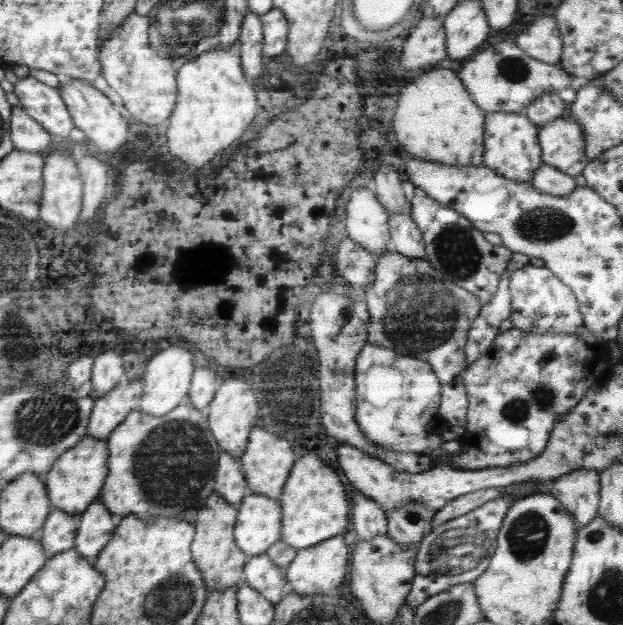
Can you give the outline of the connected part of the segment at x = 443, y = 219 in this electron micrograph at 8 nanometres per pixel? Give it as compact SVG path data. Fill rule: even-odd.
M415 188L409 213L422 234L426 259L442 272L444 278L474 293L481 306L485 306L496 292L513 252L504 245L490 244L468 218L433 200L422 188Z

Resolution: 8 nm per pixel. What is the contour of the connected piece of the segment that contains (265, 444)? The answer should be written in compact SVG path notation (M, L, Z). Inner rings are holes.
M254 428L250 430L248 444L244 454L240 458L241 471L251 491L250 494L266 496L267 498L279 501L282 490L290 470L294 466L296 457L292 454L290 444L270 432L266 432L264 428Z

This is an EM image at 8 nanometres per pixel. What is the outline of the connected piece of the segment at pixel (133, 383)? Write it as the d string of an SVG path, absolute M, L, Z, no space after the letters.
M142 378L132 380L112 388L110 392L95 396L87 434L96 440L108 440L114 428L120 426L130 412L139 408L142 394Z

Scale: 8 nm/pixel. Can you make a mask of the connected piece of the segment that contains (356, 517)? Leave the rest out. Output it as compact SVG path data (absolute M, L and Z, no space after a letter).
M356 491L349 528L356 530L356 539L372 539L387 532L386 513L382 511L382 507L378 507L372 497Z

